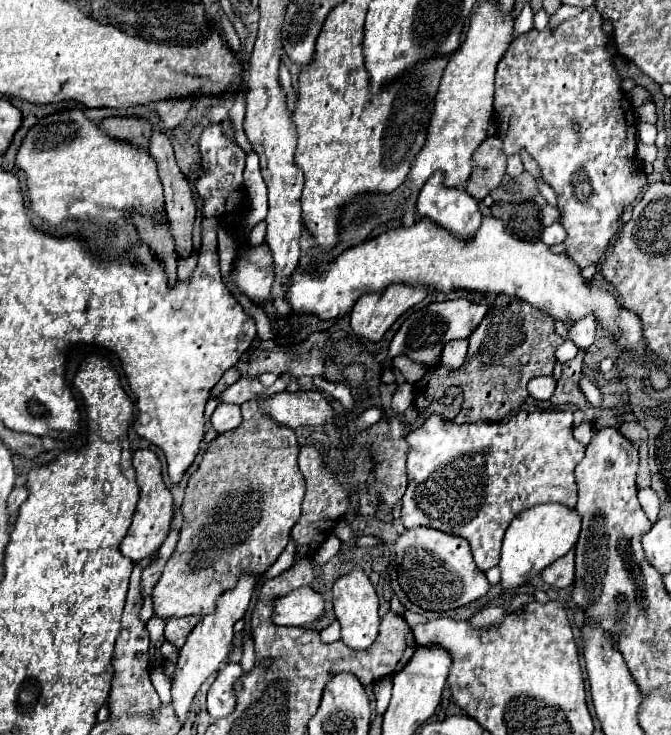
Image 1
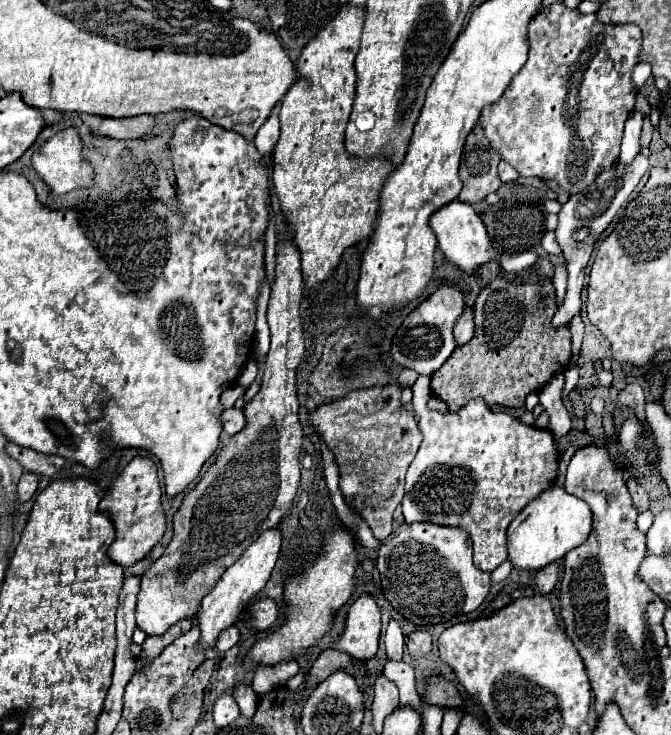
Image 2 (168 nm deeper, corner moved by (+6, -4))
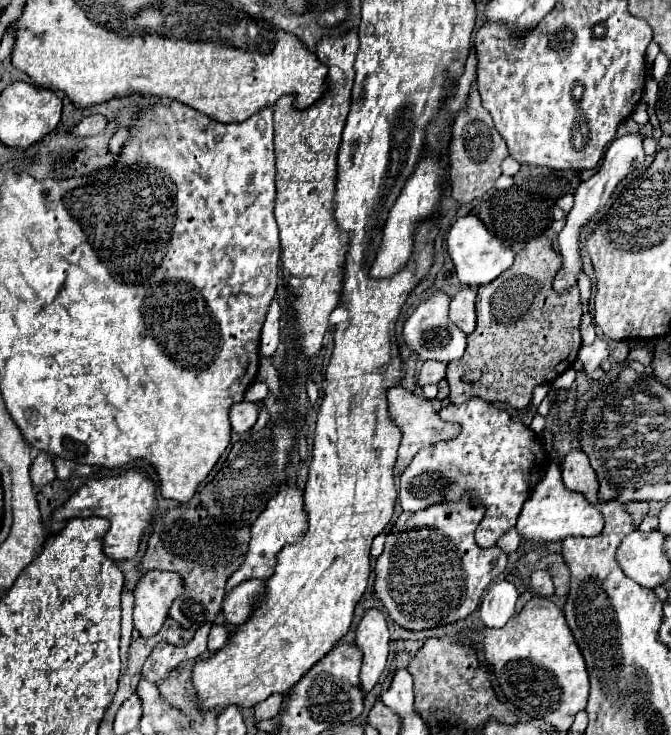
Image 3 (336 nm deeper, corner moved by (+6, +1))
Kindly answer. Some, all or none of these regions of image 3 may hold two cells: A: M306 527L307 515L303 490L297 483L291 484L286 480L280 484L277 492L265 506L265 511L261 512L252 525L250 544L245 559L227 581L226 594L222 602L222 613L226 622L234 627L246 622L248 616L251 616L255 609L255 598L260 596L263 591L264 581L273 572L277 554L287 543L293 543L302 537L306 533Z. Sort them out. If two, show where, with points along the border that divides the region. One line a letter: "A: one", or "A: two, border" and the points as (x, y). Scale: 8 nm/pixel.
A: two, border (263, 581), (250, 578), (241, 581), (235, 587), (226, 591)

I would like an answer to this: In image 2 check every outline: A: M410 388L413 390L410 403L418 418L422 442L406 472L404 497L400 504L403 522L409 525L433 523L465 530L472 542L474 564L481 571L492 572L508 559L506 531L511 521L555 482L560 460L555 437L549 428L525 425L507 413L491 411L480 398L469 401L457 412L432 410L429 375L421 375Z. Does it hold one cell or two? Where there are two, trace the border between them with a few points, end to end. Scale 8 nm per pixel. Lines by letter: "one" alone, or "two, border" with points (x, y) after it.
A: one

